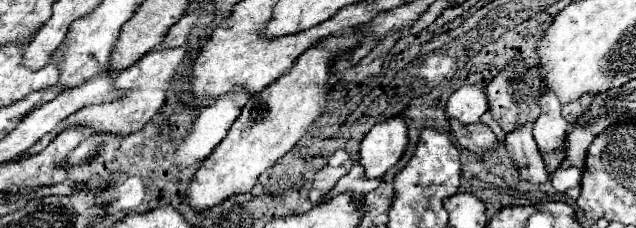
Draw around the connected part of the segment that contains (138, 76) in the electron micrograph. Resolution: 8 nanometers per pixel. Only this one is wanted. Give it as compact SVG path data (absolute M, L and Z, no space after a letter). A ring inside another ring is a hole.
M160 44L158 48L150 50L148 54L144 54L144 58L140 58L136 64L132 64L130 68L126 68L118 78L116 78L116 88L120 90L130 90L128 96L120 98L120 100L114 100L114 102L108 102L108 104L98 104L98 106L88 106L88 108L82 108L80 112L68 116L68 120L64 120L64 124L60 124L56 130L52 130L50 134L46 134L42 140L38 140L28 152L40 152L44 146L50 144L50 140L62 132L64 128L68 126L90 126L92 130L96 132L112 132L112 134L130 134L130 132L138 132L166 102L166 94L168 90L172 88L174 84L174 78L176 78L176 70L180 68L184 56L188 54L190 46L184 44L180 48L170 48L170 46L164 46Z

